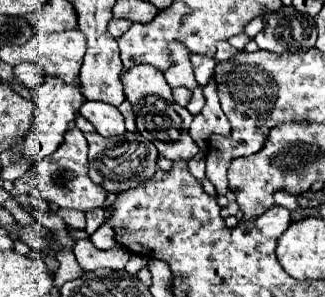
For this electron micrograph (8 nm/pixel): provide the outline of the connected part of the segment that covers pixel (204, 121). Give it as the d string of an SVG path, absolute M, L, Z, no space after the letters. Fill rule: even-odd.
M215 79L209 81L209 85L203 89L203 95L205 95L205 107L199 115L193 117L193 123L191 123L191 129L189 129L191 139L199 147L205 147L207 139L215 133L217 135L229 135L231 133L231 125L229 125L227 117L223 115L219 99L217 99Z

